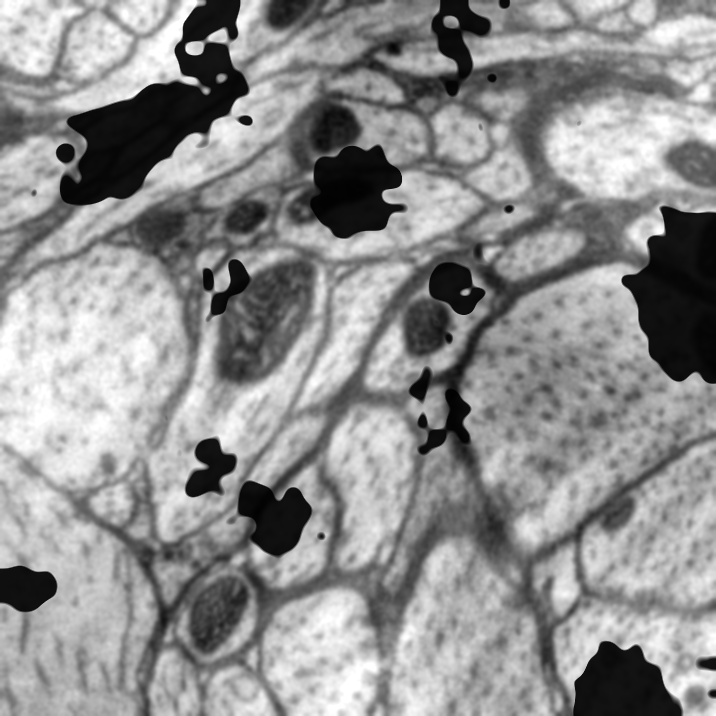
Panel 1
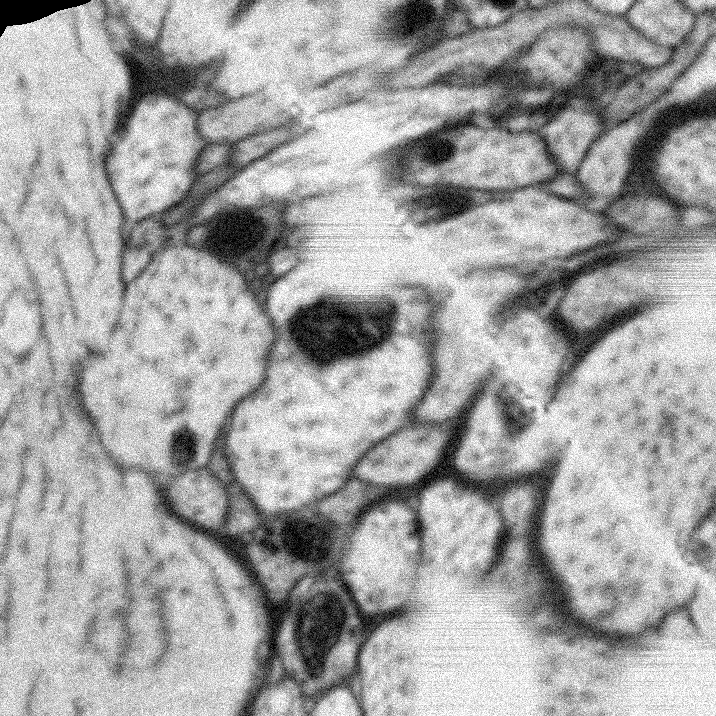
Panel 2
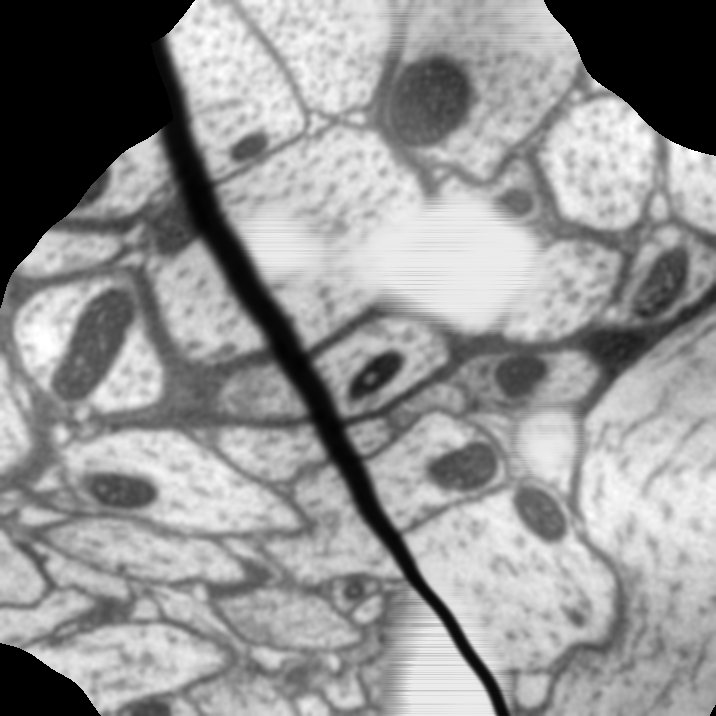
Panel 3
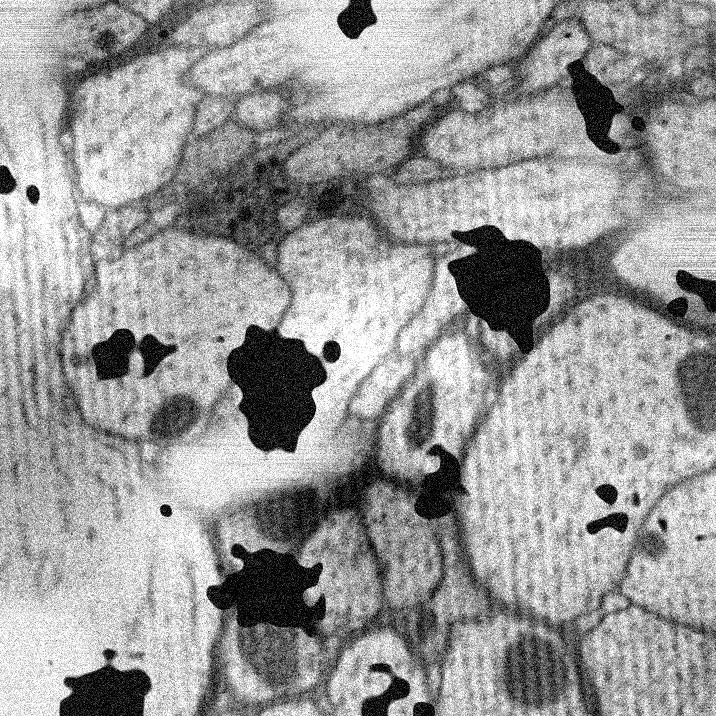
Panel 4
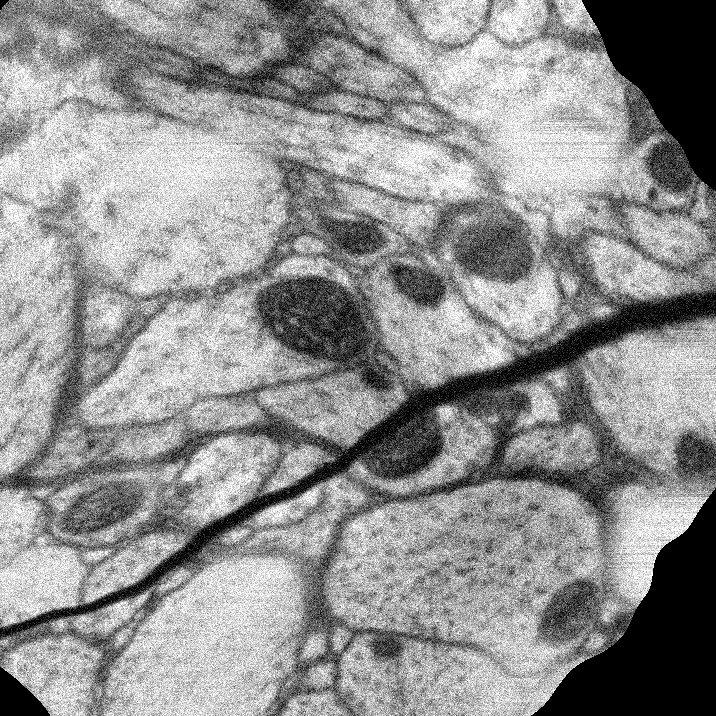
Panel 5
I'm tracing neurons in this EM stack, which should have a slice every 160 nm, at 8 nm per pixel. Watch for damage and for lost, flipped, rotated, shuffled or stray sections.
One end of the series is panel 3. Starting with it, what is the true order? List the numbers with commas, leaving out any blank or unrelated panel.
3, 4, 2, 1, 5

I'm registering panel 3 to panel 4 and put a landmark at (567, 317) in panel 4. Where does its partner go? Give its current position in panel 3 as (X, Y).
(227, 372)

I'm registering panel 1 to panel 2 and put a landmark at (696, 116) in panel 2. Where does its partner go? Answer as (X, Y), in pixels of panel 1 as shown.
(618, 99)

